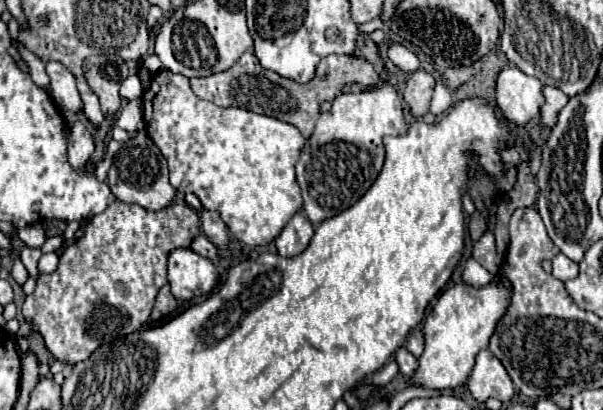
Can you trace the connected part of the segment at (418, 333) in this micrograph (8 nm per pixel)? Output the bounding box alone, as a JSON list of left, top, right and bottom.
[406,330,424,358]

